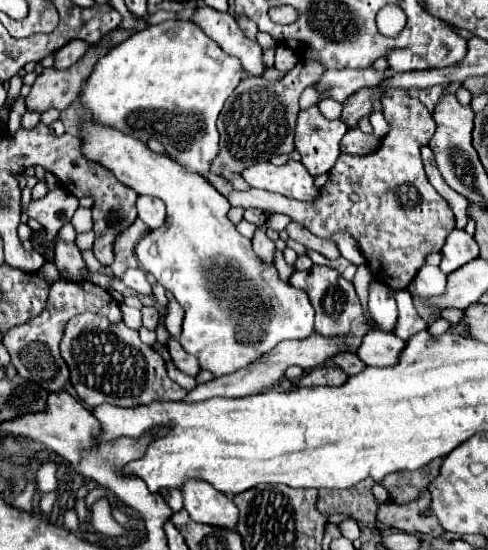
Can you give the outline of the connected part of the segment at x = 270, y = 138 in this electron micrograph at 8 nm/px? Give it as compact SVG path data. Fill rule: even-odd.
M298 62L282 80L270 82L266 78L248 76L244 78L232 96L226 100L220 118L220 154L212 162L212 172L224 176L232 182L234 190L248 190L248 184L242 178L242 170L248 168L252 158L272 158L280 154L290 154L294 150L294 128L296 116L300 112L298 98L300 92L318 82L326 70L320 62Z

